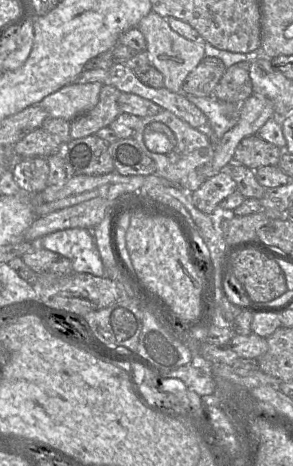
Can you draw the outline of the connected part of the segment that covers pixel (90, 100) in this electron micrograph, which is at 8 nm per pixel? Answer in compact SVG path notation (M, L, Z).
M68 84L45 97L39 104L49 117L71 122L96 106L102 85Z

